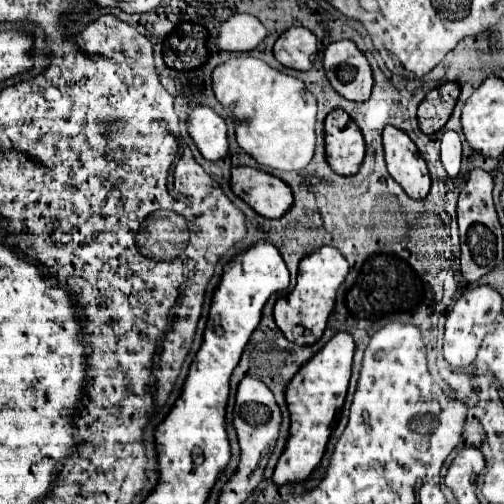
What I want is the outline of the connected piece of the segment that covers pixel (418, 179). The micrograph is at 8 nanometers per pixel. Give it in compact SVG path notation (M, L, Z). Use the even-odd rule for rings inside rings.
M396 126L384 128L382 142L390 176L404 188L410 198L426 198L430 190L430 174L416 144L408 138L404 130Z

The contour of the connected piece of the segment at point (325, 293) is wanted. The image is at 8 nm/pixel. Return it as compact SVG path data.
M322 246L312 254L308 254L306 258L302 258L296 288L286 298L280 298L274 306L276 326L284 332L288 340L296 344L314 344L322 336L328 316L334 308L336 292L344 282L346 274L348 274L346 258L332 246Z

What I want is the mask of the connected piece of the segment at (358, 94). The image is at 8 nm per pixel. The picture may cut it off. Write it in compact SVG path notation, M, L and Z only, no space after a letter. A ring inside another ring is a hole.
M334 42L324 50L324 70L330 86L352 102L366 102L372 92L372 70L354 42Z

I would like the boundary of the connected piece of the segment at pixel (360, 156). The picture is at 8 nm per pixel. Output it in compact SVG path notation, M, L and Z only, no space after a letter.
M332 110L324 122L326 162L340 176L358 172L364 160L364 138L356 122L344 110Z

